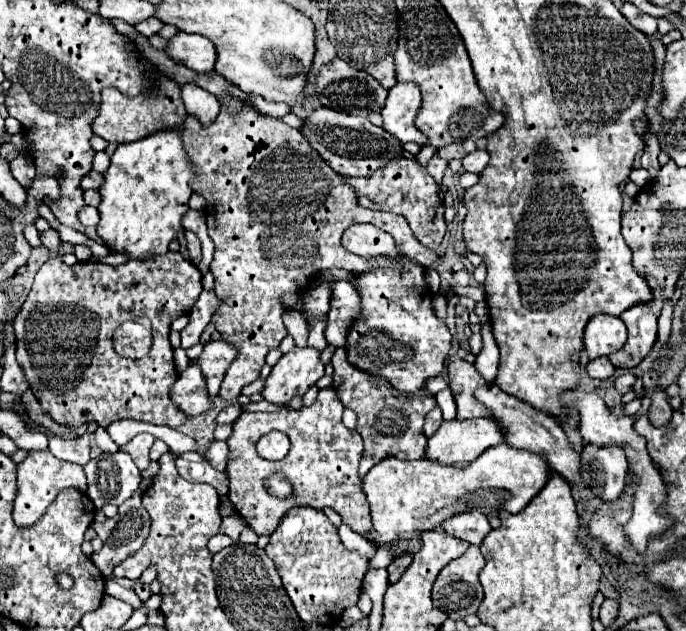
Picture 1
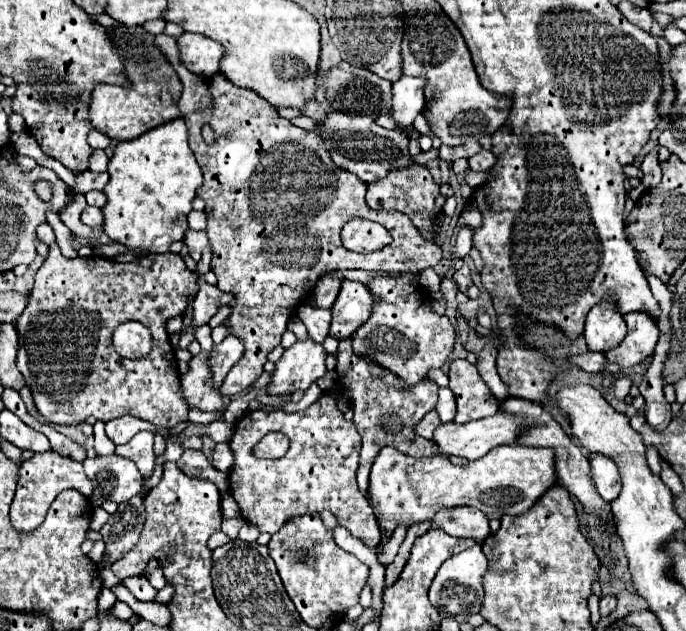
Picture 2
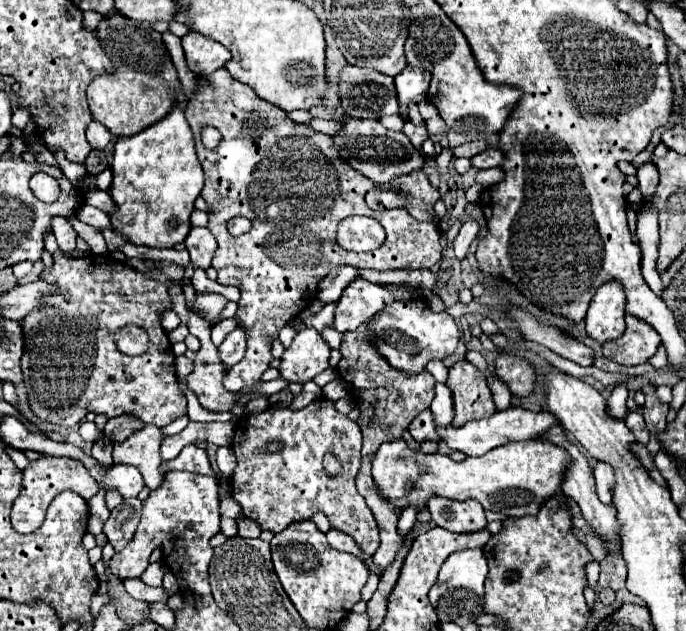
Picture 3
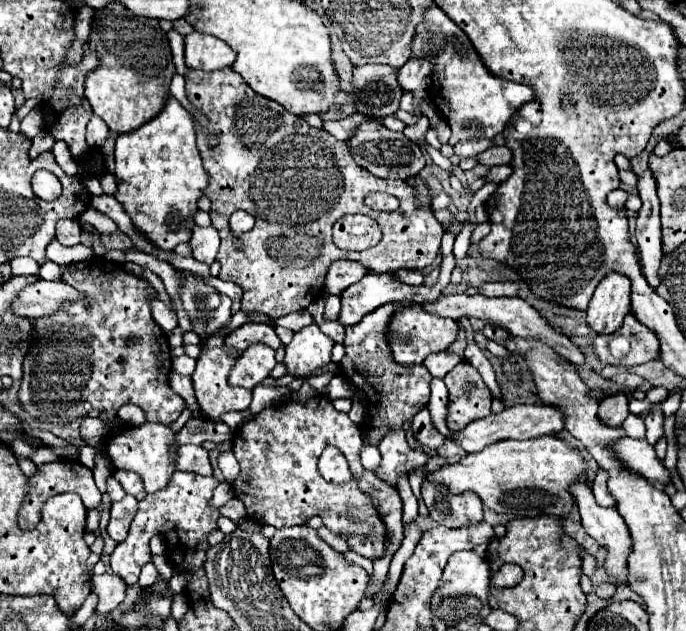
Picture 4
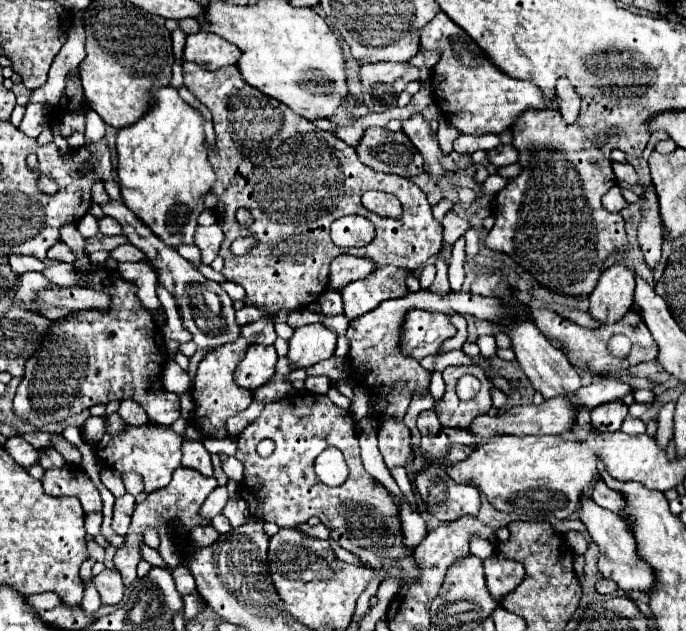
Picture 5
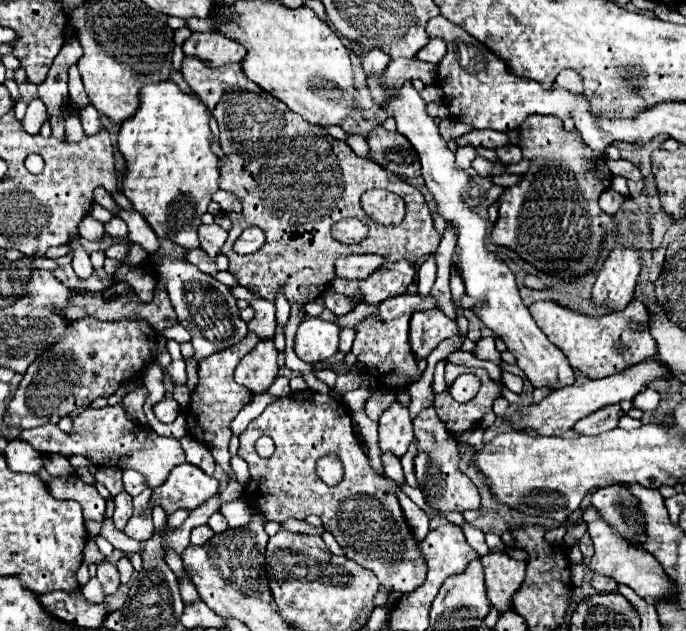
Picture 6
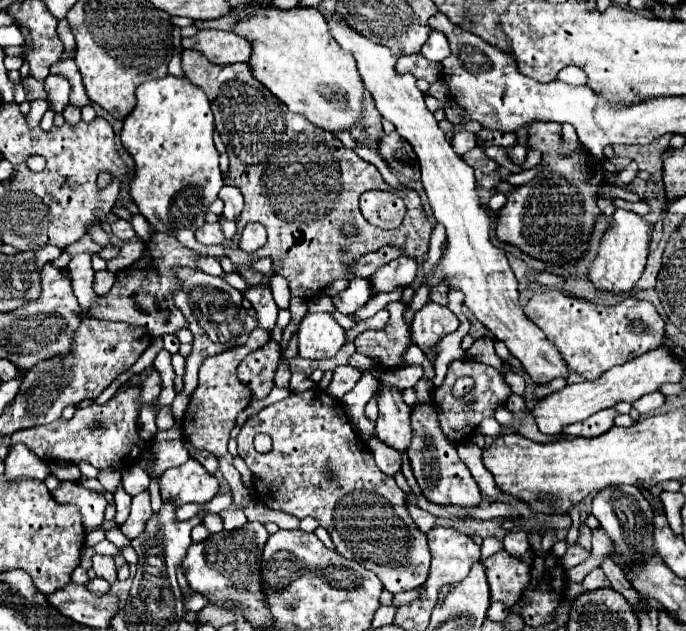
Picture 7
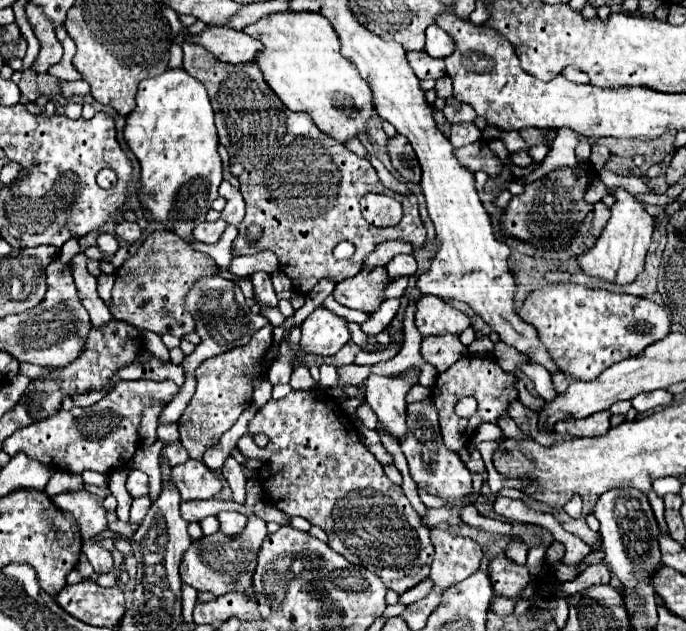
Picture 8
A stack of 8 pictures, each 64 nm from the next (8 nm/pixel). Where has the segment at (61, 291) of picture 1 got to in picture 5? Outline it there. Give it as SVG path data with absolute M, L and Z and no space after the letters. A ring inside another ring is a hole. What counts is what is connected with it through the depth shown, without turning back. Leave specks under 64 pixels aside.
M88 264L88 270L76 270L76 276L88 288L104 290L112 298L108 312L78 310L54 322L40 348L26 362L26 374L14 398L16 416L34 426L46 426L62 422L96 404L130 398L146 410L150 422L164 426L174 424L180 418L180 398L154 386L154 380L162 376L168 362L164 336L142 306L136 294L138 288L120 278L118 270L96 264Z

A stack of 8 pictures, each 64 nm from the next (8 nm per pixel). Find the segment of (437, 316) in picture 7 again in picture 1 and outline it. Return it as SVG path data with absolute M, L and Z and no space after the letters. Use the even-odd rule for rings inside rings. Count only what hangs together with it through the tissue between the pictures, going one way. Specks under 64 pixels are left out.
M352 224L342 236L342 246L364 258L386 256L394 262L394 266L356 274L352 280L360 294L362 314L356 316L348 332L348 362L370 376L388 380L388 384L402 394L422 390L430 378L442 372L452 340L448 326L434 314L433 295L424 280L426 270L404 258L400 250L396 250L394 238L372 224Z

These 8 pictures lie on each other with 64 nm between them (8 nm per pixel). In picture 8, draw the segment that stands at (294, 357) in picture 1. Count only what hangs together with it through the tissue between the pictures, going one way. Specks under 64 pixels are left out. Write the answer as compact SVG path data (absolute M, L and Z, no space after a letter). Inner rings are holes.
M316 308L300 326L300 346L314 356L334 356L348 340L348 322L326 308Z

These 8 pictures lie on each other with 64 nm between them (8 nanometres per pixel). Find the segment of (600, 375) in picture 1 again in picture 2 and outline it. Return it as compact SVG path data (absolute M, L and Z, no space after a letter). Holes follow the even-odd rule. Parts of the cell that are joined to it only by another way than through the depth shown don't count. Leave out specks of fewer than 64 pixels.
M586 352L584 356L576 356L572 358L572 362L576 366L580 366L584 372L590 372L590 374L598 374L598 372L604 372L606 370L606 356L604 354L594 354L594 352Z

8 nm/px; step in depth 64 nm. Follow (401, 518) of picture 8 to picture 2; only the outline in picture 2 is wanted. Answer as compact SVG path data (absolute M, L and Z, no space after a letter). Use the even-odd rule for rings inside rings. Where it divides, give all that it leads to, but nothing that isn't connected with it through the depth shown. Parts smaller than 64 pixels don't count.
M324 392L304 412L246 412L234 426L230 440L234 466L230 472L230 496L236 500L244 520L254 524L260 532L274 534L292 516L330 510L340 526L346 526L352 536L368 546L380 544L380 530L372 506L356 484L356 468L360 456L360 434L354 422L344 420L338 410L338 398ZM282 432L290 438L286 456L278 460L262 460L254 456L254 446L268 434Z

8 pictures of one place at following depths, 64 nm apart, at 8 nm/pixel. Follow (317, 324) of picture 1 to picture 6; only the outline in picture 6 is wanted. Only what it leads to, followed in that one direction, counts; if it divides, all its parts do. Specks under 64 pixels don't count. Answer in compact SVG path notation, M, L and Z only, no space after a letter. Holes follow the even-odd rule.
M324 292L324 306L334 314L334 316L344 316L352 310L354 302L350 302L344 294L336 294L336 292Z

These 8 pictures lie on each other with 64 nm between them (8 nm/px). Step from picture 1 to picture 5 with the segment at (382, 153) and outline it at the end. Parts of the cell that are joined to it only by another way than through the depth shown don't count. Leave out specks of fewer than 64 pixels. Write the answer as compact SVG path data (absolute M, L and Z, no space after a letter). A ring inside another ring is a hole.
M370 126L364 130L356 154L362 164L376 172L396 174L402 178L412 178L422 172L412 170L412 142L404 132Z

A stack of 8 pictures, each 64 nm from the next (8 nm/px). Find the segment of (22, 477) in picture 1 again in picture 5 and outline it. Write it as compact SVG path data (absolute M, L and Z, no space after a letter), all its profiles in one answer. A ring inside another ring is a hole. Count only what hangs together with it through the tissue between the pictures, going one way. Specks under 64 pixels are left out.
M64 464L62 468L50 468L40 482L48 496L76 496L86 514L102 512L100 492L80 466Z

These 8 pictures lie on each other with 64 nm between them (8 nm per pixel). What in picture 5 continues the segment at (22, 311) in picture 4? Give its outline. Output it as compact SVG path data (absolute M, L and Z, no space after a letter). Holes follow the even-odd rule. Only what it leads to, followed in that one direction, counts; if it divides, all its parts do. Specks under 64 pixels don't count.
M56 284L48 286L48 290L42 290L36 294L36 298L28 304L26 310L44 314L44 318L50 320L60 320L66 318L68 314L74 314L78 310L108 310L108 294L98 292L98 290L88 290L88 288L78 288L78 286L68 286L60 288Z

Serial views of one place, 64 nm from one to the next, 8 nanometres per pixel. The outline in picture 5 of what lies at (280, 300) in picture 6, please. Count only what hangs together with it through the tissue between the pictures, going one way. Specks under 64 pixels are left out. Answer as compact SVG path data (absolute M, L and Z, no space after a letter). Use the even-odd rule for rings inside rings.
M280 312L280 314L278 314L278 322L276 322L276 334L278 334L282 340L286 340L286 342L288 342L288 340L292 338L294 330L292 330L292 328L286 324L286 316L288 316L286 312Z

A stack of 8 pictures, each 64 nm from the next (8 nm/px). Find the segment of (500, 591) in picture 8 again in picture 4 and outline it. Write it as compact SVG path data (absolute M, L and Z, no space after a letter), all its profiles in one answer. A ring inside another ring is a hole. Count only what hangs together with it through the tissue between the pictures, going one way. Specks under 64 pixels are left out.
M504 564L498 572L496 572L496 576L494 576L494 584L496 586L504 586L504 588L508 588L508 586L514 586L514 584L518 584L520 580L522 580L522 568L520 566L516 566L516 564Z

